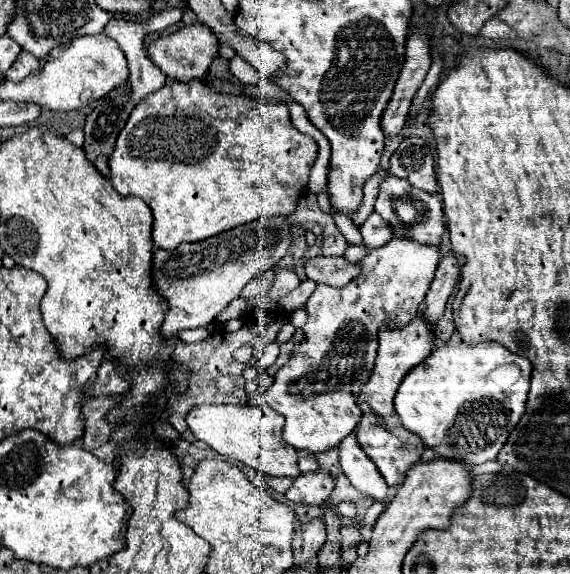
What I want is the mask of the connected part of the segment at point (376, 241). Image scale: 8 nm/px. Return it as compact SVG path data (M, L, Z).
M372 213L360 227L364 243L368 249L382 247L392 239L392 229L388 229L388 221L384 221L378 213Z

